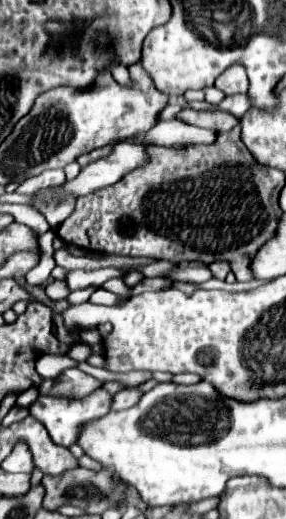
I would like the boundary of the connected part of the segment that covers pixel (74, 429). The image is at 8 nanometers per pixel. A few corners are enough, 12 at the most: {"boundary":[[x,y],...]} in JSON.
{"boundary":[[39,395],[29,411],[54,443],[77,443],[83,425],[109,413],[111,395]]}

